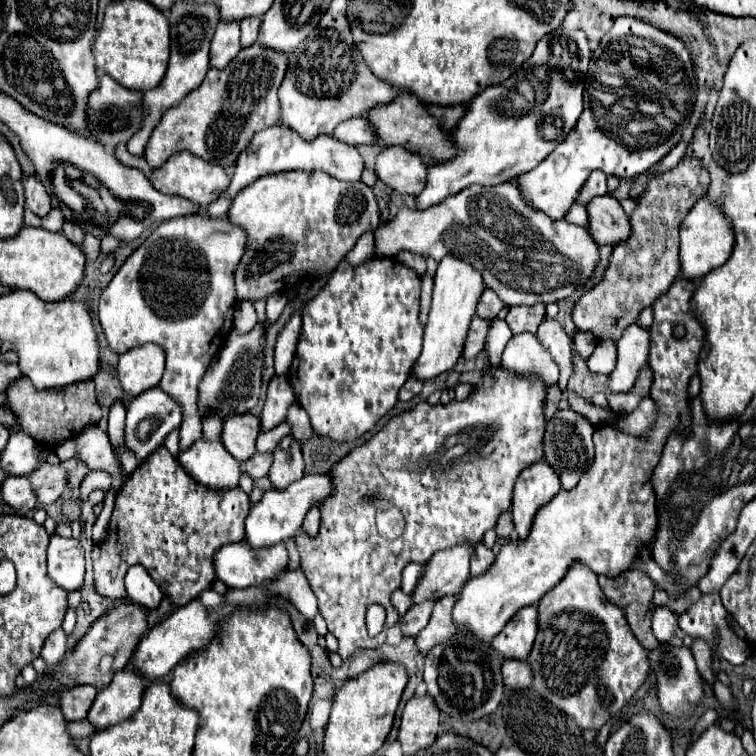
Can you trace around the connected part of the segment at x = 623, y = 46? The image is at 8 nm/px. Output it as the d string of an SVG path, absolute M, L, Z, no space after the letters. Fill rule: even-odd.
M623 16L613 28L603 36L599 48L593 52L589 72L585 76L583 92L583 114L579 116L575 128L537 168L517 176L515 180L521 186L523 198L535 208L543 210L551 220L561 220L571 208L577 192L593 170L603 170L605 174L615 174L621 178L635 178L657 164L683 136L683 130L689 126L695 100L697 100L697 80L687 48L681 40L663 32L661 28L643 22L639 16ZM663 112L663 122L655 122ZM631 122L643 124L643 132L637 138L631 138Z

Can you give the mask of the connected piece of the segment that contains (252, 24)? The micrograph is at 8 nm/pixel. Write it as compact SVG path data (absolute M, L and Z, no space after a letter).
M247 18L247 20L239 22L239 26L241 26L241 48L247 48L247 46L255 44L259 24L261 24L261 18Z

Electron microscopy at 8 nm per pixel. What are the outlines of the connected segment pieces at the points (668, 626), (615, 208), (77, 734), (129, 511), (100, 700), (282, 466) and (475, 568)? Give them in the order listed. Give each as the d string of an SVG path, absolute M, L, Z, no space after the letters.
M656 606L653 611L651 628L659 642L671 640L679 628L677 615L667 606Z
M609 194L599 196L587 204L589 234L597 244L617 246L631 236L629 216L623 212L621 202Z
M87 720L81 722L67 722L67 732L71 736L71 740L79 740L79 738L87 738L95 732L95 728L91 728L91 724Z
M159 446L137 470L125 480L123 488L117 494L111 530L107 542L101 548L93 548L93 570L95 570L95 588L99 594L109 598L125 598L123 576L129 566L143 564L147 572L155 578L157 584L169 582L167 594L179 594L179 606L185 606L199 592L211 588L215 580L213 554L227 542L243 540L243 520L249 512L249 496L241 488L215 490L195 482L179 464L165 446Z
M131 666L115 674L113 682L97 692L97 698L87 714L87 720L97 728L109 728L127 720L141 706L141 696L145 690L145 680Z
M285 436L279 448L273 450L273 464L269 468L269 478L275 488L287 488L291 482L303 476L303 454L301 446L293 436Z
M483 542L475 546L475 552L471 556L471 576L483 574L495 560L495 554L491 548L487 548Z

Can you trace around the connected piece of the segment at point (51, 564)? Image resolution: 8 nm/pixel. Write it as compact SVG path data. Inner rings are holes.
M51 536L47 548L47 572L49 578L63 590L81 590L85 578L85 558L79 540Z

